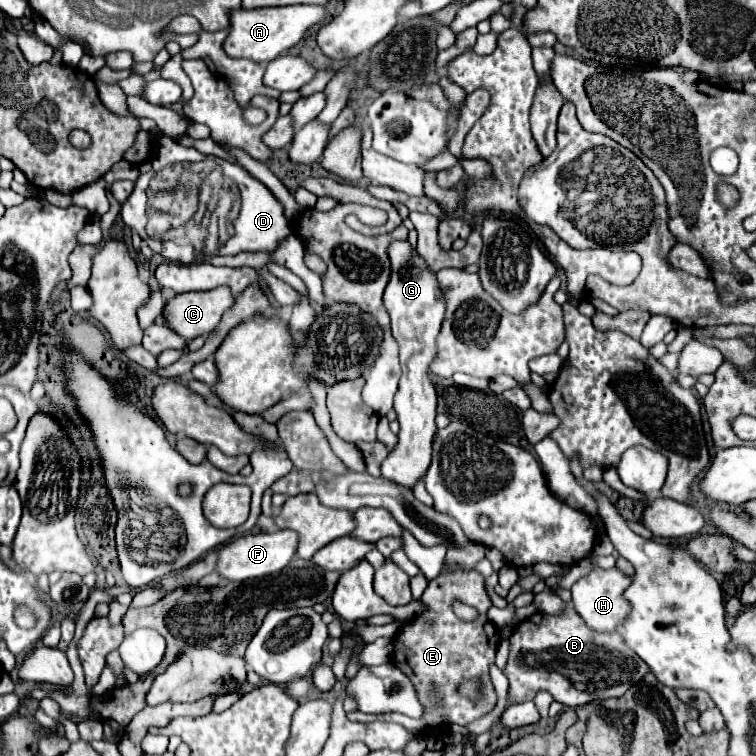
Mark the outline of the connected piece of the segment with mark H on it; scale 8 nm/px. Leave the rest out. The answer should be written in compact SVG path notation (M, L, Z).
M616 566L608 568L608 570L596 568L572 586L572 604L574 604L576 612L584 618L588 628L592 628L596 632L614 632L624 622L624 618L628 618L628 614L632 612L632 604L624 598L624 590L630 584L632 584L632 576L618 570Z

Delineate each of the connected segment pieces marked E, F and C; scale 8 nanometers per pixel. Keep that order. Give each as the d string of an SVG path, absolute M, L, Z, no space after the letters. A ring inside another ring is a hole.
M476 570L468 572L454 572L454 574L440 574L434 578L426 592L422 594L422 602L428 606L428 612L414 618L412 622L406 622L402 626L402 632L394 638L394 664L414 682L420 702L426 706L426 712L420 720L408 718L404 714L382 714L373 716L361 711L347 713L349 720L354 722L374 722L374 720L384 720L384 722L396 722L402 724L408 730L442 730L444 726L458 724L466 726L468 722L488 714L494 704L496 704L496 692L490 682L488 668L494 662L496 656L496 646L500 642L498 628L486 620L486 610L492 606L492 600L484 588L484 578L476 574ZM458 598L468 606L478 608L480 618L472 622L464 622L456 618L452 612L452 600ZM470 678L482 678L484 680L484 700L482 702L470 702L468 698L462 698L456 688L460 682L470 680ZM436 698L440 698L442 706L436 706Z
M276 530L276 532L258 532L258 534L244 534L234 542L224 544L218 550L216 572L226 580L252 580L260 576L268 576L280 572L288 562L294 558L298 546L298 536L292 530Z
M226 286L208 292L176 294L166 302L162 318L172 330L176 330L176 334L182 334L182 338L190 342L196 336L208 336L232 302L234 296Z

